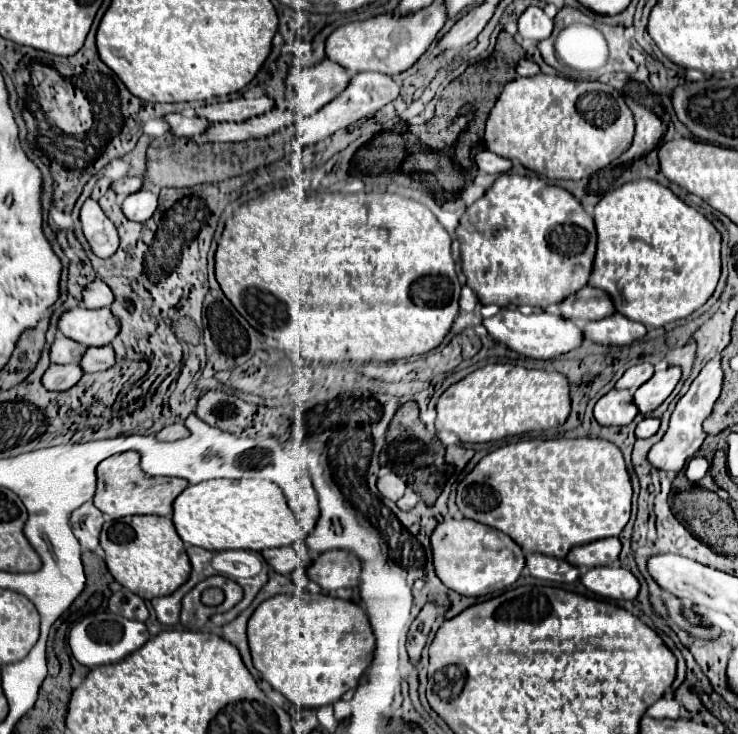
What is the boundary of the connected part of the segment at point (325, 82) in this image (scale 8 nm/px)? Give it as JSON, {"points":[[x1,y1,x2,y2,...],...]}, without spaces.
{"points":[[323,59,321,63,307,67,301,71,293,91,295,91,295,107,301,115,313,115,323,105,331,103,343,87,347,87,351,75,345,67]]}

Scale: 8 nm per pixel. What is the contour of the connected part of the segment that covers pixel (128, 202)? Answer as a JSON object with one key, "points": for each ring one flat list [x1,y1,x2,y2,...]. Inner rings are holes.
{"points":[[141,189,137,193,131,193,125,201,123,201,123,213,127,215,127,219,131,221,147,221,155,209,159,205,159,195,155,195,153,191]]}

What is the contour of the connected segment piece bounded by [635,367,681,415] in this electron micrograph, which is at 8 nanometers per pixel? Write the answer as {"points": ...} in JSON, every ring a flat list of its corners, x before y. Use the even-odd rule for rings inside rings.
{"points":[[667,367,663,371,655,371,655,375,635,391,637,409,643,415,655,411,669,397,679,379,681,379,681,367]]}

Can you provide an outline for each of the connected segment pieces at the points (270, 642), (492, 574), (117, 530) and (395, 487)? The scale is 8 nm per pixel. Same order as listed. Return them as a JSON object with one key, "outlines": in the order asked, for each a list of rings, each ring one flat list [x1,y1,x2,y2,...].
{"outlines":[[[295,591,293,595,275,595,263,601,249,619,247,637,255,669,275,691,303,709,331,705,339,701,345,691,357,687,359,677,371,665,375,651,375,637,365,609,329,593,313,595,309,591]],[[447,519,439,523,431,535,431,547,437,577,449,589,467,597,489,595,511,587,525,567,525,555,509,535,471,519]],[[137,515,111,519,103,525,101,547,105,549,105,563,111,575,141,599,155,599,177,591,191,573,189,555,183,539,177,537,175,525,167,517]],[[387,473,387,475,381,475,379,481,377,481,377,489,381,491,383,497,391,499,391,501,399,501,407,489,407,483,395,475,395,473]]]}

